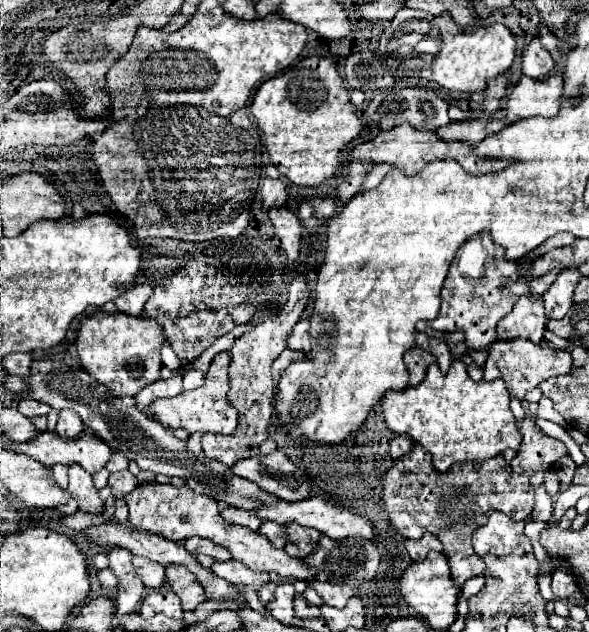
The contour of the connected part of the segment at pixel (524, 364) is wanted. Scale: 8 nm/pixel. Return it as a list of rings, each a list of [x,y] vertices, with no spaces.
[[[496,340],[490,344],[488,350],[488,358],[484,364],[484,380],[492,382],[496,378],[502,378],[508,386],[508,392],[514,398],[524,400],[526,392],[530,392],[532,388],[536,388],[542,380],[558,376],[558,374],[566,374],[572,368],[572,356],[566,350],[558,350],[552,348],[548,344],[534,344],[530,340]]]

